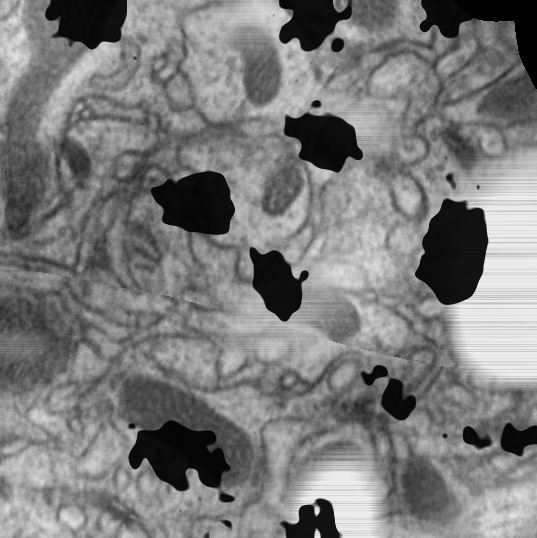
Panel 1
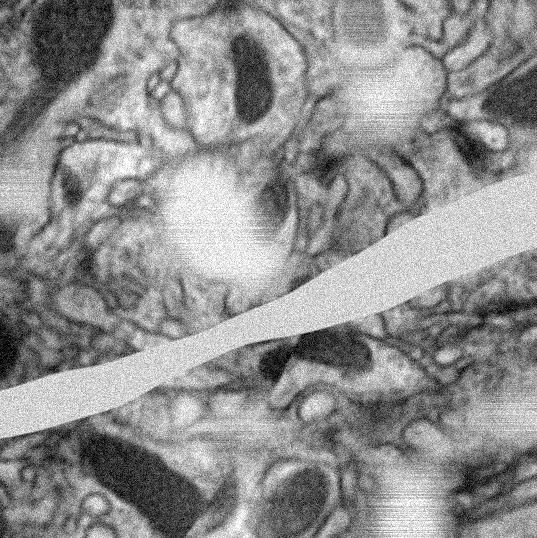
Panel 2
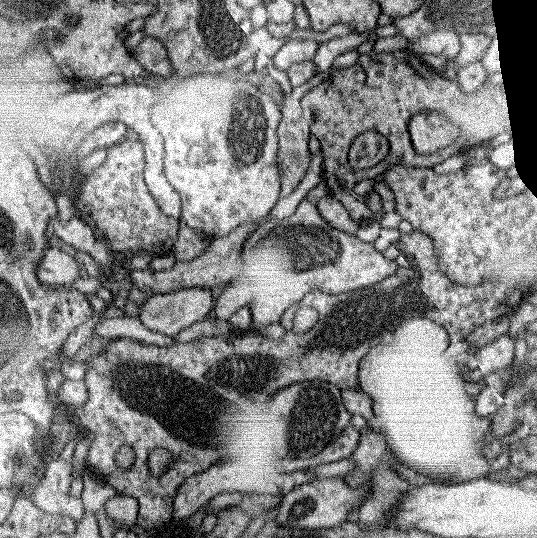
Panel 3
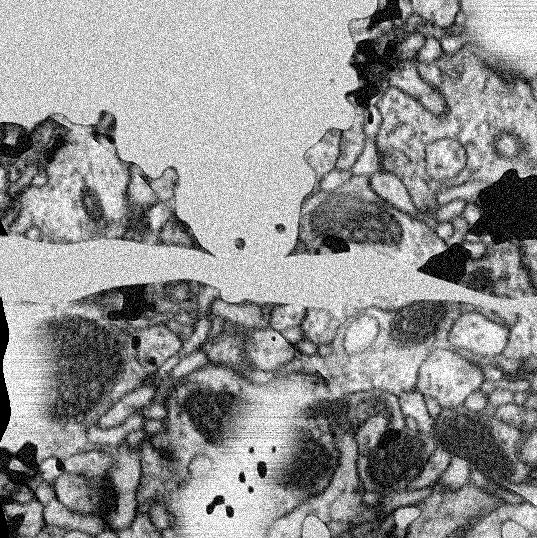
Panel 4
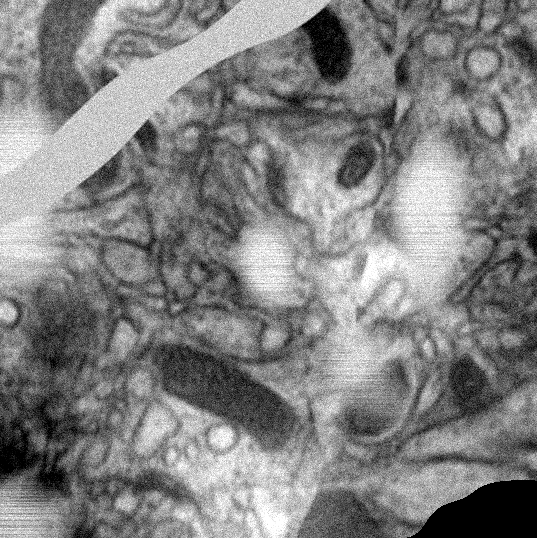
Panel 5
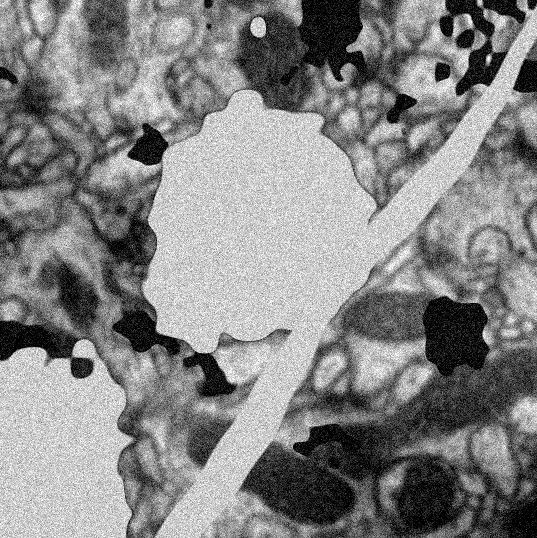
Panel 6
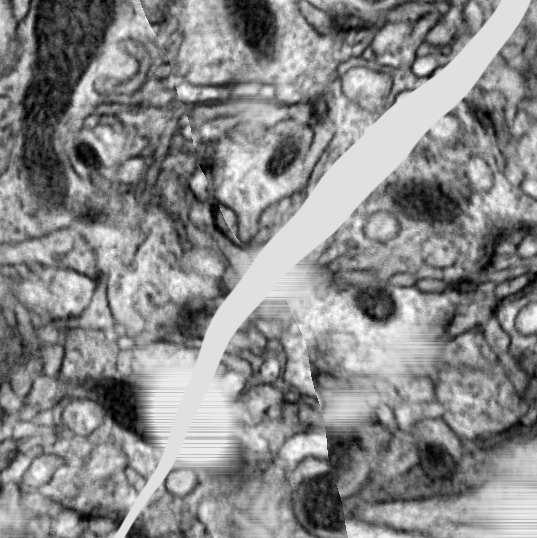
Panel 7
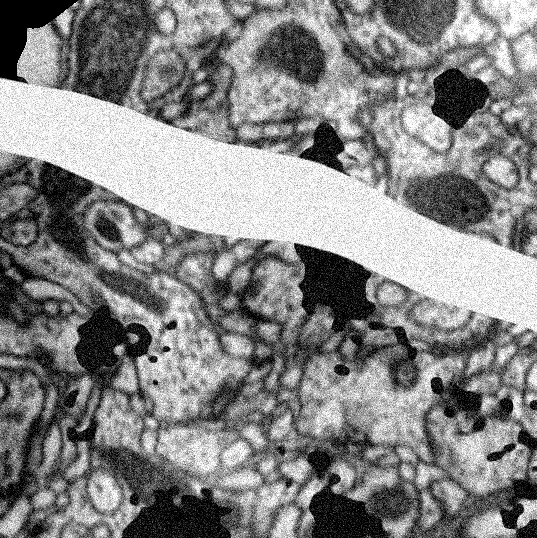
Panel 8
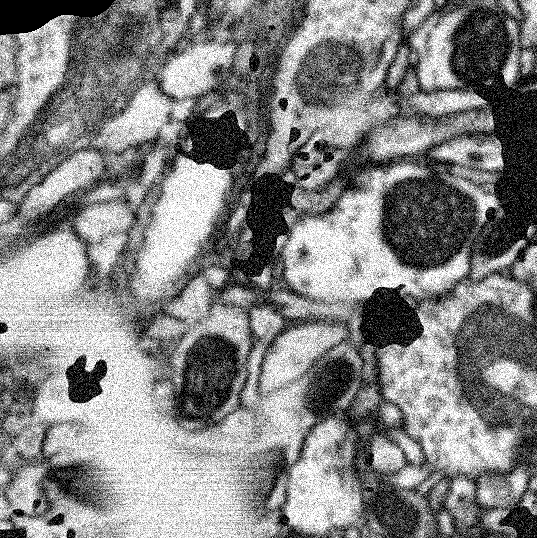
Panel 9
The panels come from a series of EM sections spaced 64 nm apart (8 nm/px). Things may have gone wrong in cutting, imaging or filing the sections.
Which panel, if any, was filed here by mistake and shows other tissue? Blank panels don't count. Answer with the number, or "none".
9

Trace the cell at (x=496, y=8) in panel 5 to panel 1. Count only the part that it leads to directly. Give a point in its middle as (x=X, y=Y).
(x=523, y=95)

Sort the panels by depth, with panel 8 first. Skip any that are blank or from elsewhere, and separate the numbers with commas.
8, 7, 5, 1, 2, 4, 3, 6

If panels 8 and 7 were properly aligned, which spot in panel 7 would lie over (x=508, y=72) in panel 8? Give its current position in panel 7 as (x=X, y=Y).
(x=457, y=33)

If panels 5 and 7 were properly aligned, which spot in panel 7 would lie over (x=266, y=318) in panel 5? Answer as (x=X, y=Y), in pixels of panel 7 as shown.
(x=228, y=360)

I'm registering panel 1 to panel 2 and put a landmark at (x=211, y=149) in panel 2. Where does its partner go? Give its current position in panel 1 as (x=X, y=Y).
(x=219, y=125)

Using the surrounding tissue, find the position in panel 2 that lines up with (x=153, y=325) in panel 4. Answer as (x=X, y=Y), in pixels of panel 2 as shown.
(x=53, y=328)

